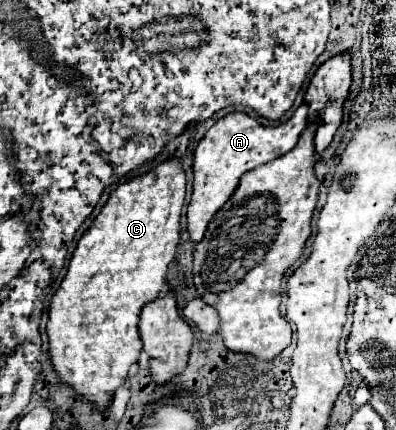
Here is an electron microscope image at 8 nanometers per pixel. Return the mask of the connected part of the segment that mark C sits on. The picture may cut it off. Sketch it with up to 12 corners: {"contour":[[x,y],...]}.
{"contour":[[185,170],[117,186],[49,306],[59,378],[103,410],[165,286]]}

